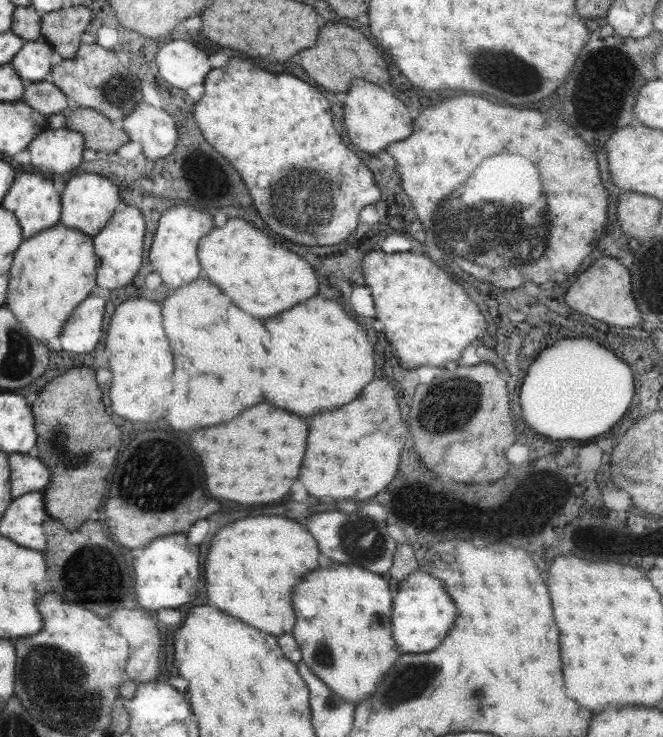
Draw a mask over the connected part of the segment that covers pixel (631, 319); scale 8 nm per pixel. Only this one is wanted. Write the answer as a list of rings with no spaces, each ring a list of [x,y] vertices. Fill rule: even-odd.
[[[615,257],[599,258],[595,264],[589,265],[589,270],[581,273],[575,284],[567,290],[565,304],[599,322],[605,322],[611,326],[621,326],[621,328],[633,328],[641,320],[641,314],[635,308],[629,278],[629,272],[624,266],[617,264]]]

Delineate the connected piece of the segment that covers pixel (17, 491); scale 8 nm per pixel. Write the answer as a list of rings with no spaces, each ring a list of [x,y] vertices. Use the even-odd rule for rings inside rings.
[[[14,454],[8,455],[8,464],[13,470],[13,476],[11,476],[11,495],[14,498],[24,495],[26,492],[42,491],[50,479],[50,471],[38,458],[31,458],[21,454],[17,456]]]

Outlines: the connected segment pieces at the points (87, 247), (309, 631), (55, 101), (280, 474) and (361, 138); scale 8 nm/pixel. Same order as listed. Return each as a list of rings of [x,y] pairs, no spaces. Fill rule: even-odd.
[[[59,224],[41,230],[37,236],[23,240],[13,254],[13,276],[9,276],[9,300],[5,300],[5,306],[13,308],[13,316],[29,336],[47,345],[51,338],[57,338],[61,334],[62,324],[65,324],[73,308],[91,293],[93,286],[96,288],[95,264],[92,237]]]
[[[333,562],[305,574],[303,580],[293,588],[295,626],[290,634],[299,647],[301,661],[335,696],[354,707],[372,696],[381,676],[387,672],[387,668],[395,664],[399,654],[402,654],[391,637],[392,597],[387,581],[381,576],[357,566]]]
[[[48,79],[25,84],[21,100],[43,116],[62,113],[71,104]]]
[[[271,404],[247,408],[231,422],[215,428],[201,428],[191,436],[191,448],[205,468],[205,488],[219,498],[239,504],[267,504],[283,498],[299,474],[305,452],[307,426]]]
[[[353,78],[347,90],[347,98],[343,100],[343,124],[347,128],[347,138],[363,152],[377,154],[387,149],[389,144],[400,142],[413,131],[413,121],[407,114],[407,108],[391,94],[383,92],[375,84]]]

